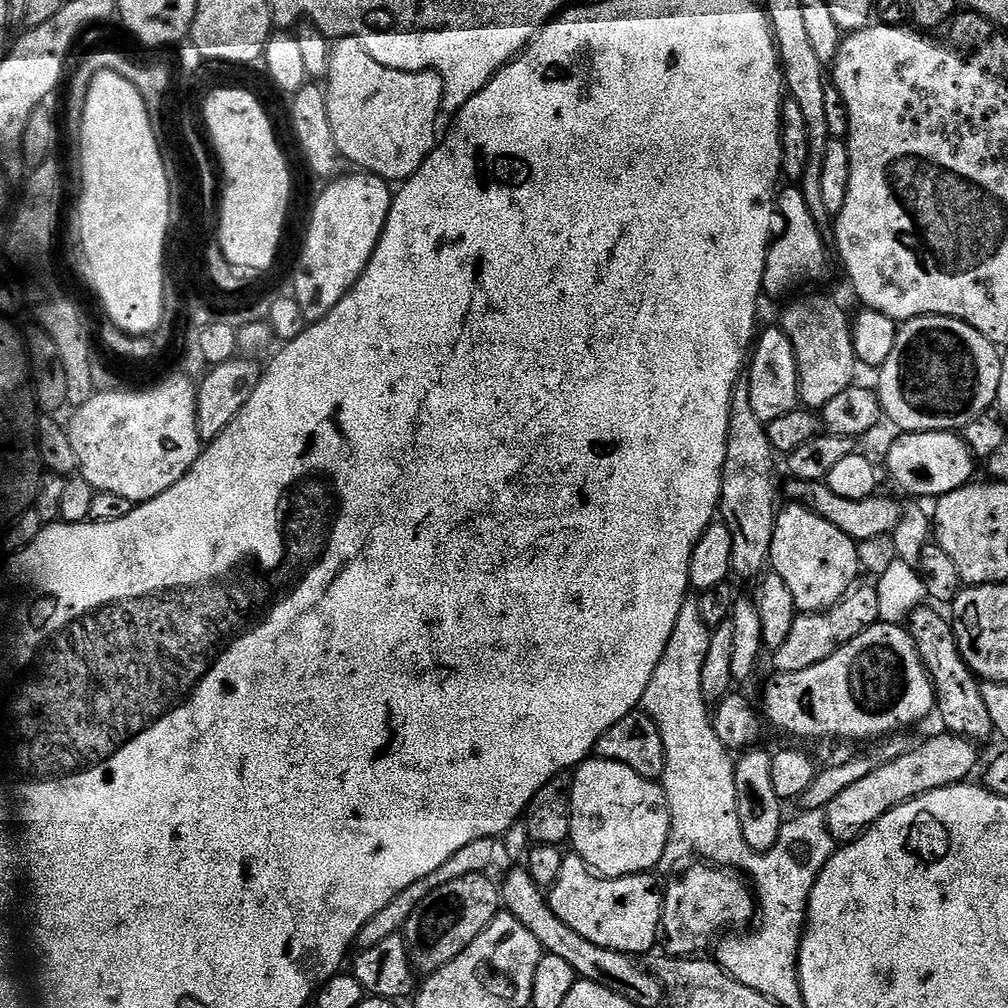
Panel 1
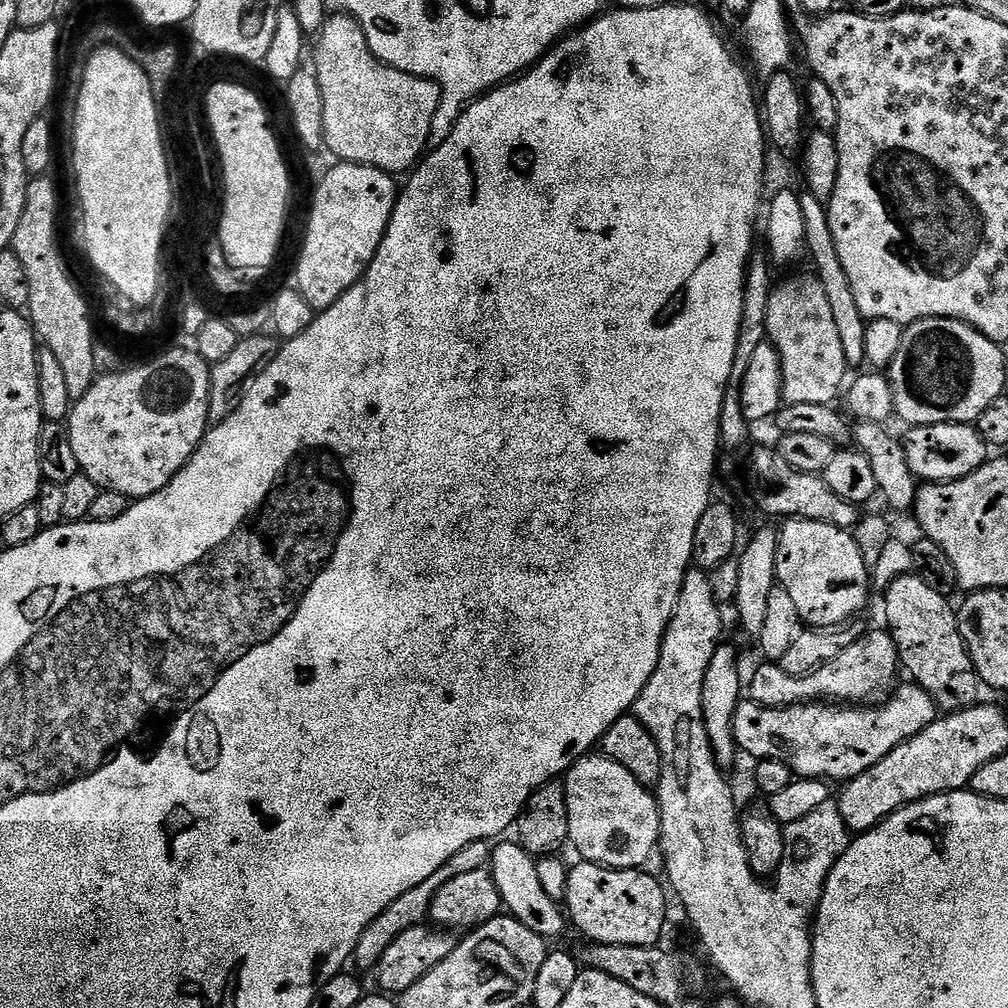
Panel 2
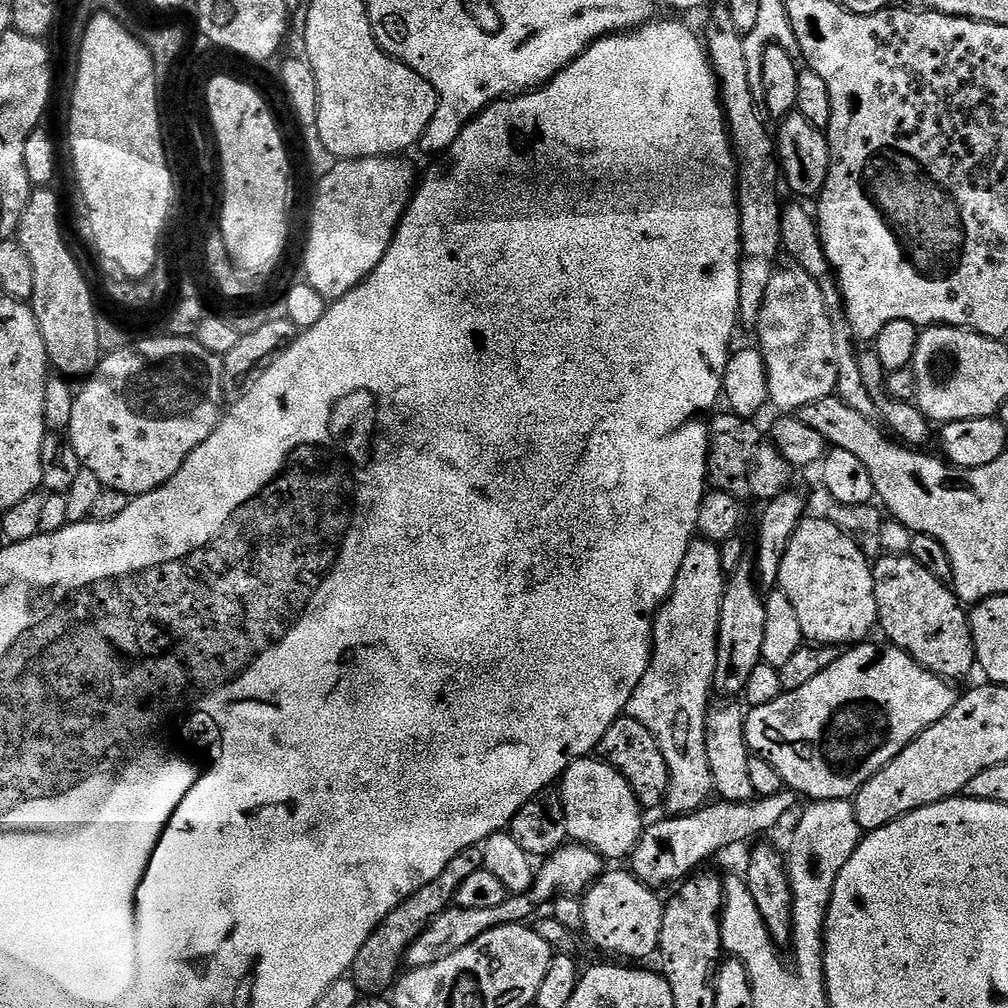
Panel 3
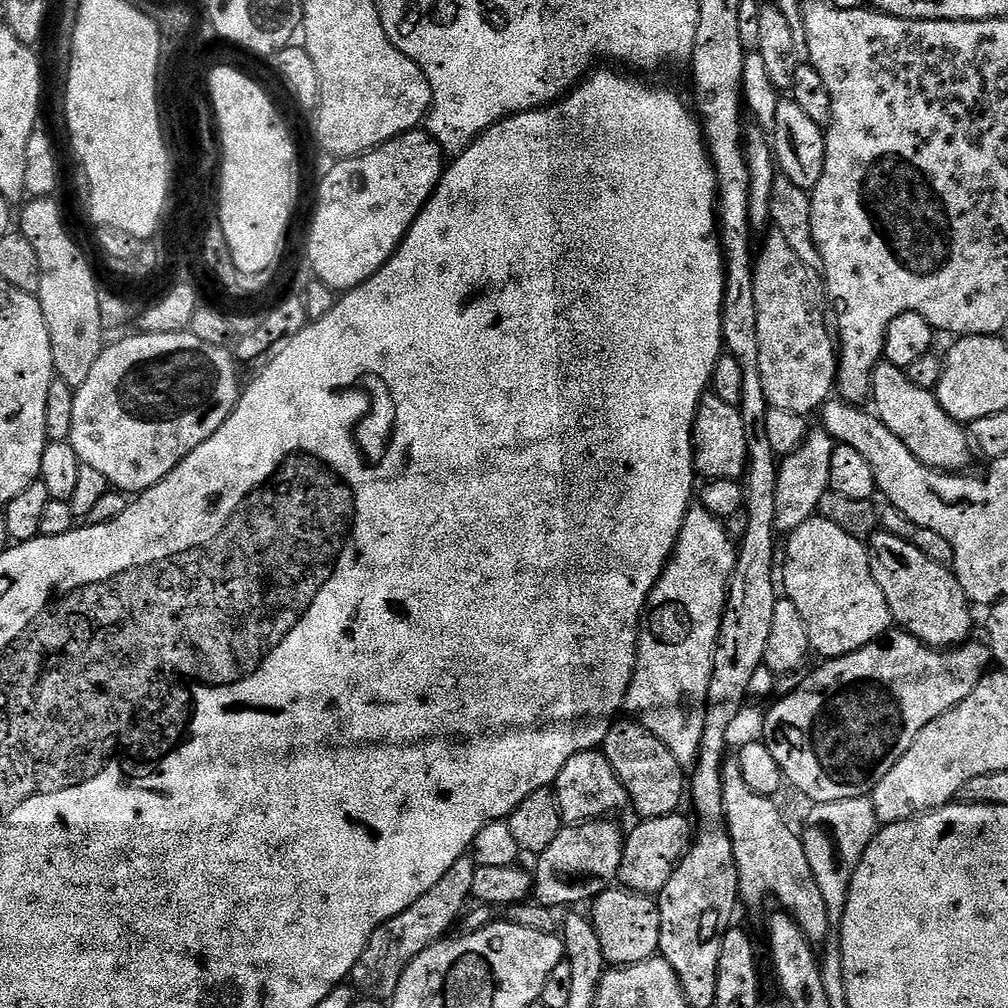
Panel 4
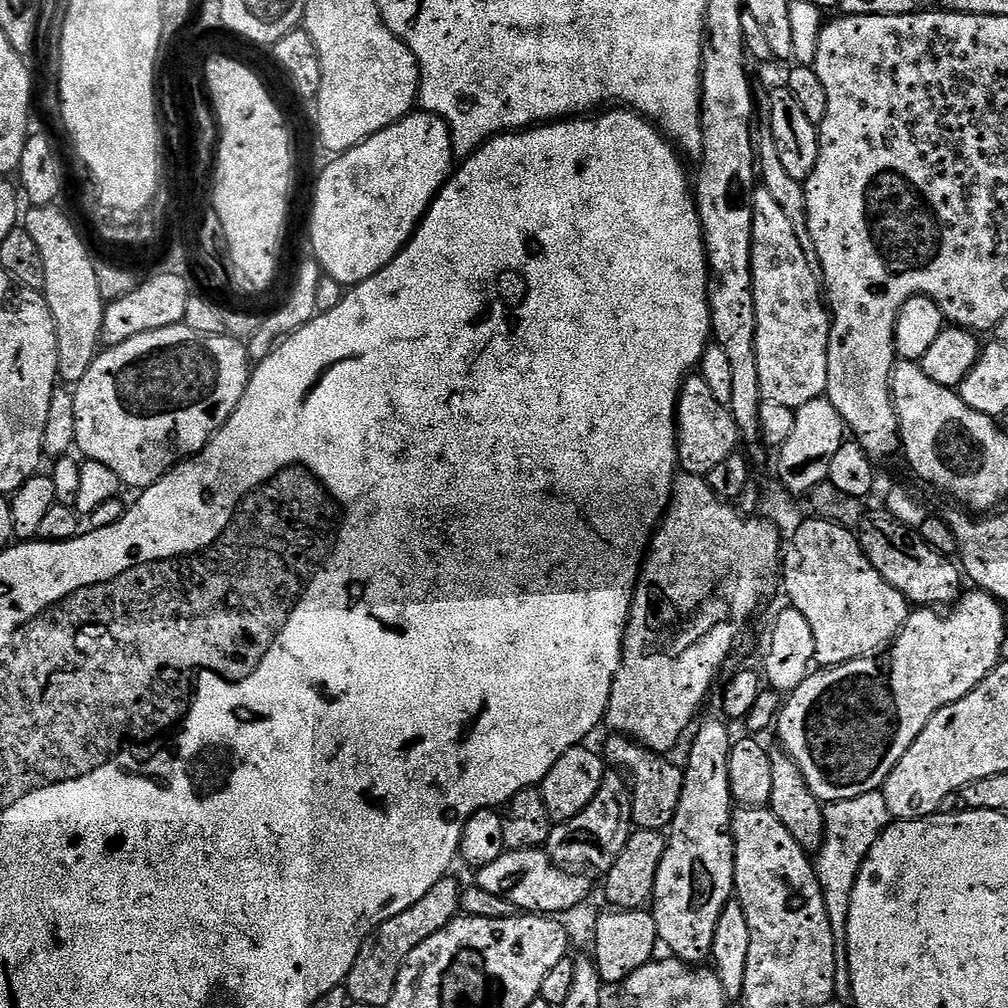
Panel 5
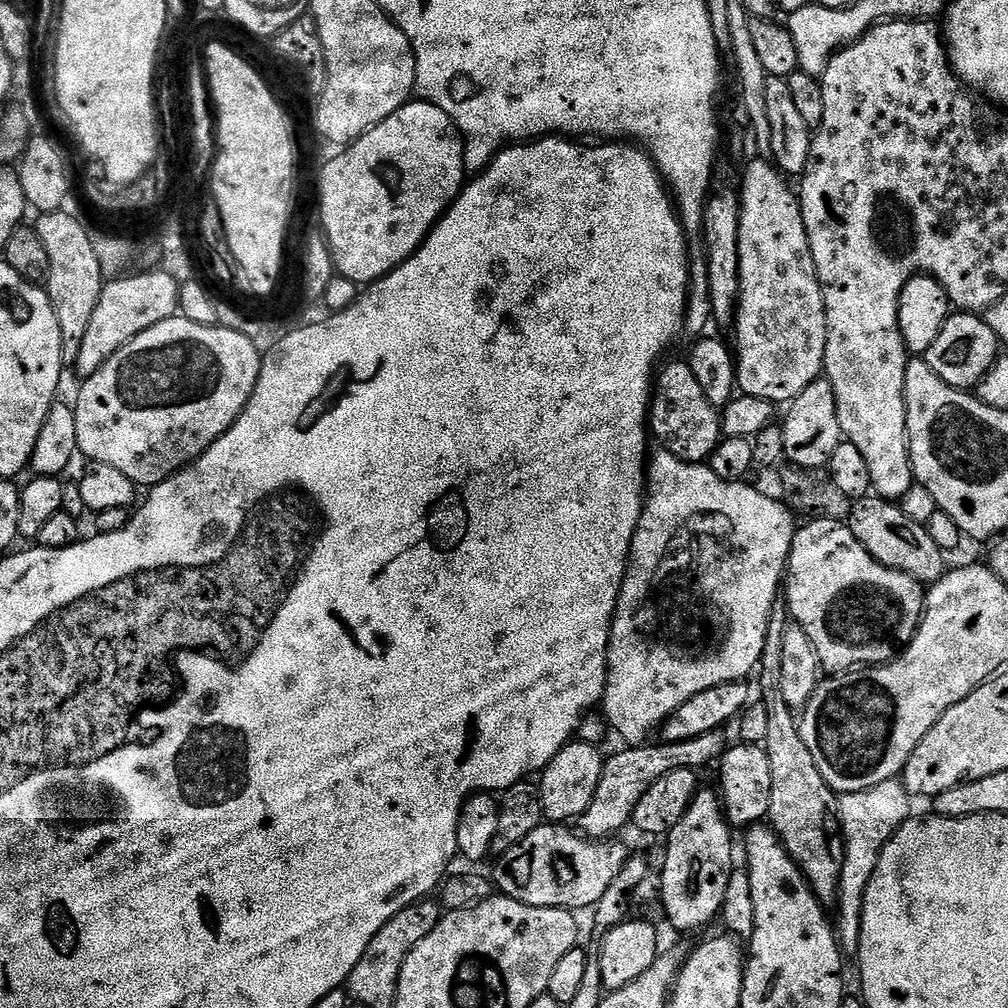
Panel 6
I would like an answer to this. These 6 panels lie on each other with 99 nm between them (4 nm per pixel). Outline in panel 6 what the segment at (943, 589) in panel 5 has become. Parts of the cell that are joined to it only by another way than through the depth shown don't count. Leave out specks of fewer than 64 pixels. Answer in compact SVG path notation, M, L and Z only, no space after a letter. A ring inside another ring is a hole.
M869 494L853 503L846 523L854 538L858 538L858 542L862 542L866 551L882 566L904 572L925 586L931 586L944 577L945 553L934 546L934 538L930 538L927 527L908 517L899 503Z

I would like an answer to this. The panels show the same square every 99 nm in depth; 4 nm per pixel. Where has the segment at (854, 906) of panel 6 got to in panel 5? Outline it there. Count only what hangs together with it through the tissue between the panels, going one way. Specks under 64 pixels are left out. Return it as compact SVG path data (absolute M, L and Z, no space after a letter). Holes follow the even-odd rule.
M883 791L862 794L849 800L834 800L824 810L824 844L815 857L814 867L828 901L830 926L834 930L836 983L840 986L850 985L846 926L850 918L850 898L854 894L854 882L866 854L870 854L874 842L878 842L878 838L888 829L889 823L888 806Z

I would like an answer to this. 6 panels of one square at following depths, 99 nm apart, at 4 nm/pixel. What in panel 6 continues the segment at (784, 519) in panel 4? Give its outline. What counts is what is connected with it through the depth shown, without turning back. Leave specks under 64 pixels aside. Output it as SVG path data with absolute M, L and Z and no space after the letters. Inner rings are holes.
M827 378L815 380L796 400L787 405L782 427L784 429L783 459L793 468L827 469L834 450L842 443L838 422L838 406L834 402L834 390Z

